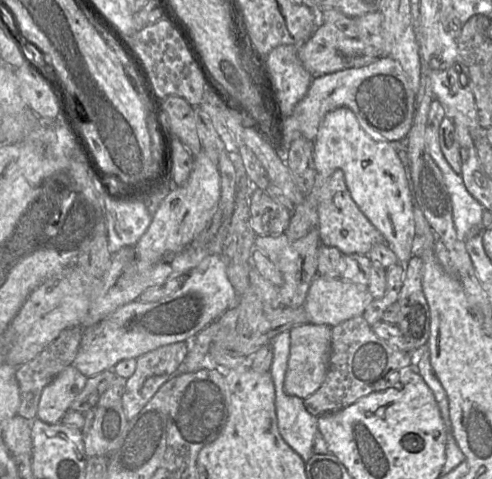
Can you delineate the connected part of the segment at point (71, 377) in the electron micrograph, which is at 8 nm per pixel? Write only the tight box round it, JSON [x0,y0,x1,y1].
[36,365,87,424]

